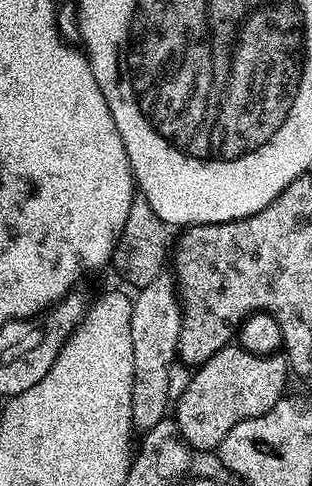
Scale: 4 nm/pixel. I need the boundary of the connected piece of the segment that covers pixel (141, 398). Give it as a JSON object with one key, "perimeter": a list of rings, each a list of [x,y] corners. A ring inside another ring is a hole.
{"perimeter":[[[163,271],[148,286],[139,288],[132,302],[130,341],[133,342],[134,350],[134,389],[131,390],[131,413],[132,426],[137,432],[149,431],[169,412],[169,372],[178,359],[177,343],[180,335],[181,308],[175,278]]]}

